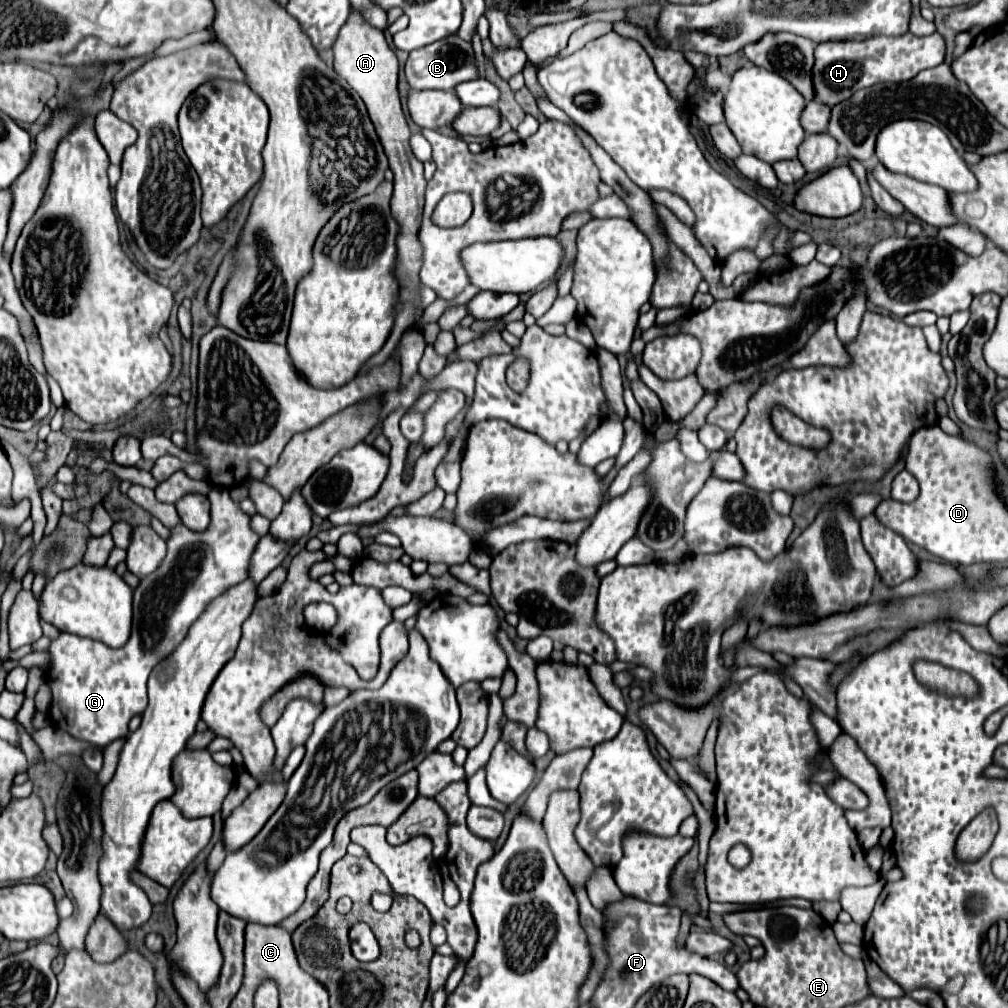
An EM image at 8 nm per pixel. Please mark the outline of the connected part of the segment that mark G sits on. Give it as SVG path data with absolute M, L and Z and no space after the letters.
M223 486L211 488L211 520L213 528L209 528L209 532L191 532L185 526L173 528L173 538L169 538L167 542L165 564L161 564L161 568L153 572L153 576L145 576L135 588L133 630L125 648L113 650L101 642L61 632L45 650L51 658L49 670L45 674L47 686L53 694L49 718L53 718L55 724L69 732L73 738L95 742L99 746L107 746L117 738L125 738L129 734L129 720L135 714L141 714L147 706L147 678L153 666L157 666L181 644L191 624L217 596L225 594L231 586L237 586L247 578L245 568L249 566L249 556L253 554L253 544L257 544L259 536L249 528L249 516L237 508L237 504L229 496L229 490Z

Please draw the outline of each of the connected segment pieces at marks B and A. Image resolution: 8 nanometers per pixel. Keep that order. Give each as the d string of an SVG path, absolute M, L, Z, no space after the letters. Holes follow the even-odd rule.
M451 34L429 46L413 50L405 64L405 76L413 90L455 90L455 86L461 82L477 80L479 68L473 46L457 34Z
M351 12L349 24L341 28L337 36L337 44L333 44L335 54L335 72L349 82L349 86L363 98L369 116L377 128L377 134L381 136L381 144L389 156L389 166L395 174L395 190L391 198L391 212L393 218L399 222L401 232L397 238L397 280L401 286L401 304L403 302L415 302L417 300L417 272L421 268L421 242L417 240L417 232L421 226L423 216L423 200L425 200L425 184L423 178L423 164L413 156L409 148L409 126L405 120L405 114L401 110L399 92L397 92L397 56L385 42L385 36L381 30L371 28L357 12ZM405 272L409 272L409 284L405 284Z

